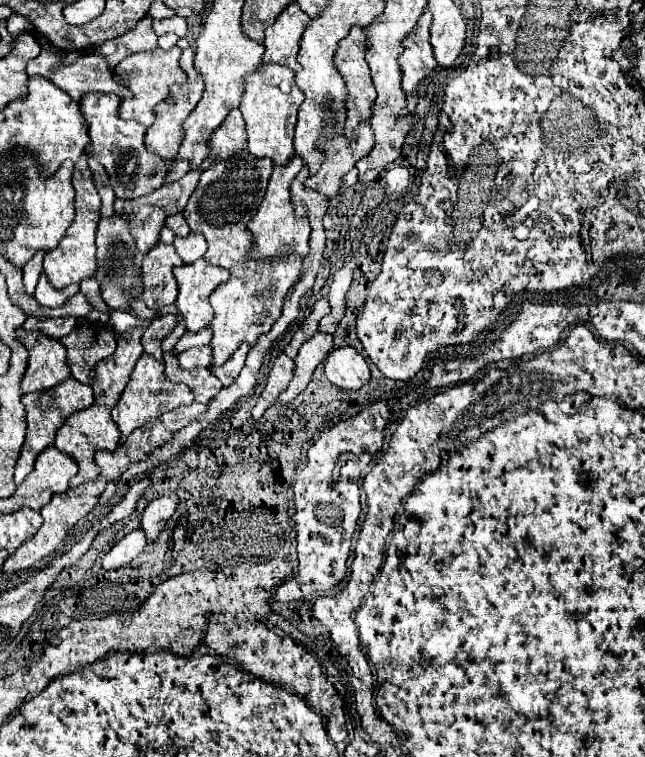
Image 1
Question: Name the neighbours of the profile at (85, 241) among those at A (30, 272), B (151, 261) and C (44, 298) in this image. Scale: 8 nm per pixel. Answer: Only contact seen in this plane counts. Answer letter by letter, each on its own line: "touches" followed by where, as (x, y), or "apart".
A: touches (42, 262)
B: apart
C: touches (54, 285)

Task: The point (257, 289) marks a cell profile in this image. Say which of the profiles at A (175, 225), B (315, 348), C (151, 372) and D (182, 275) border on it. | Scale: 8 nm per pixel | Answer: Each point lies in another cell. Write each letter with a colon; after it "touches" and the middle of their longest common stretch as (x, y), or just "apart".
A: touches (186, 220)
B: apart
C: apart
D: touches (217, 286)

